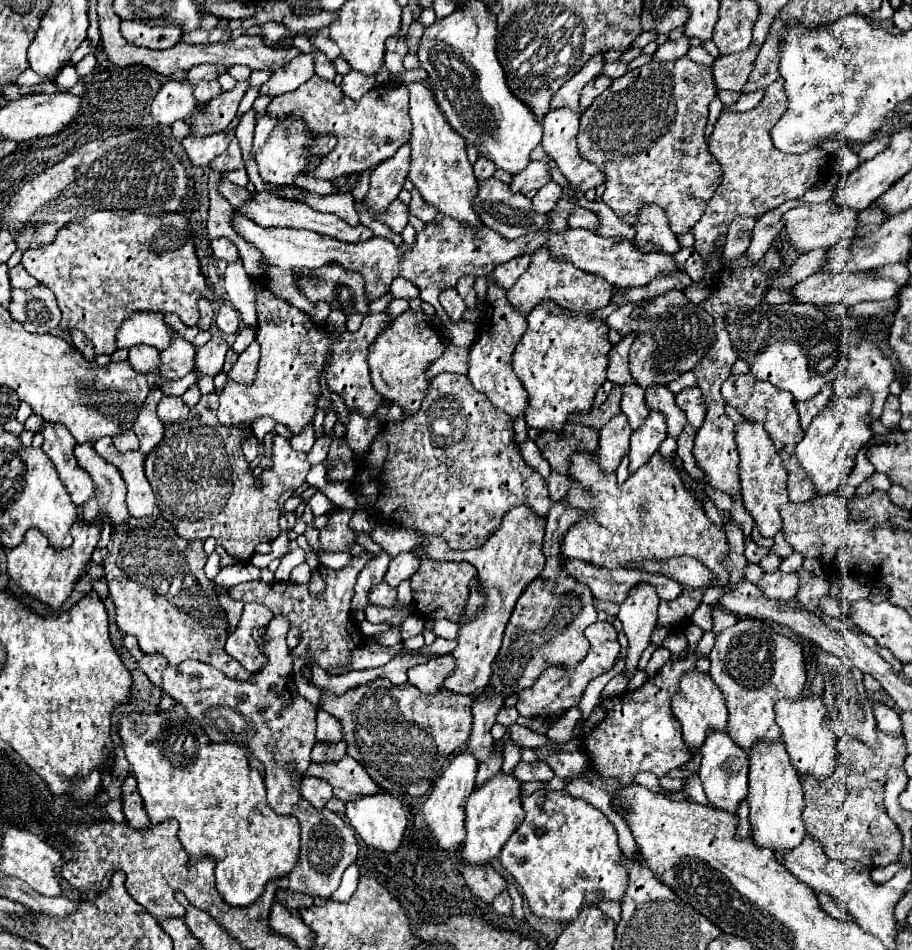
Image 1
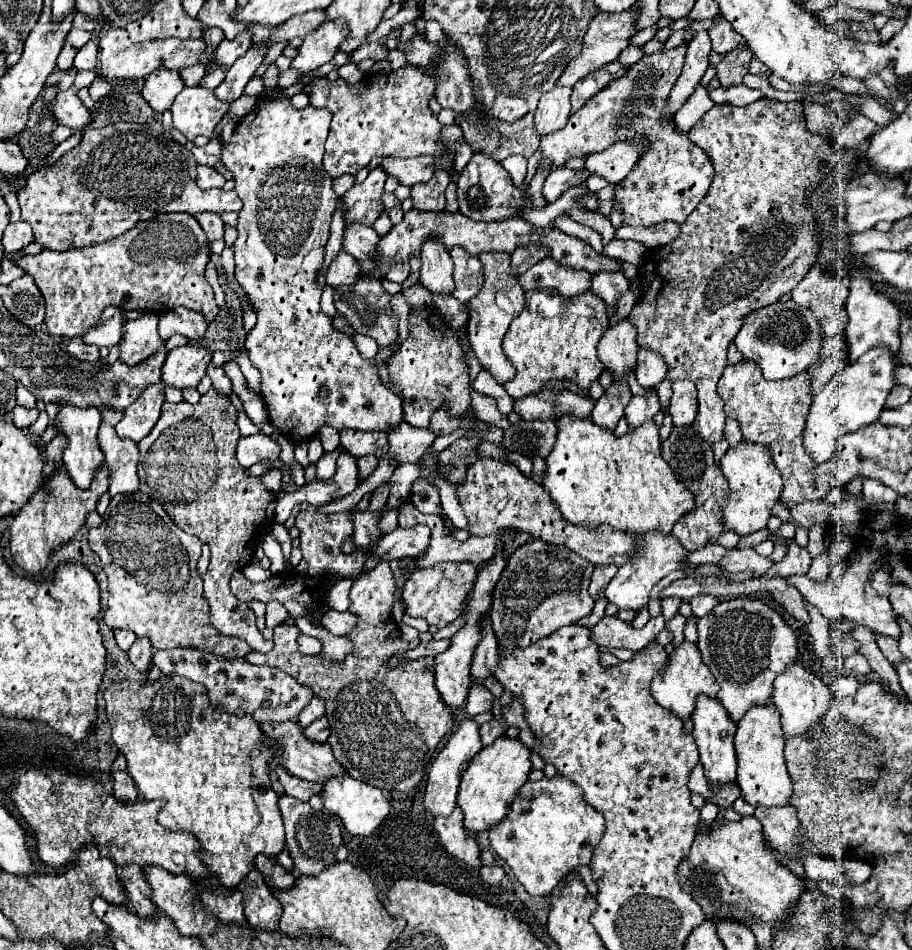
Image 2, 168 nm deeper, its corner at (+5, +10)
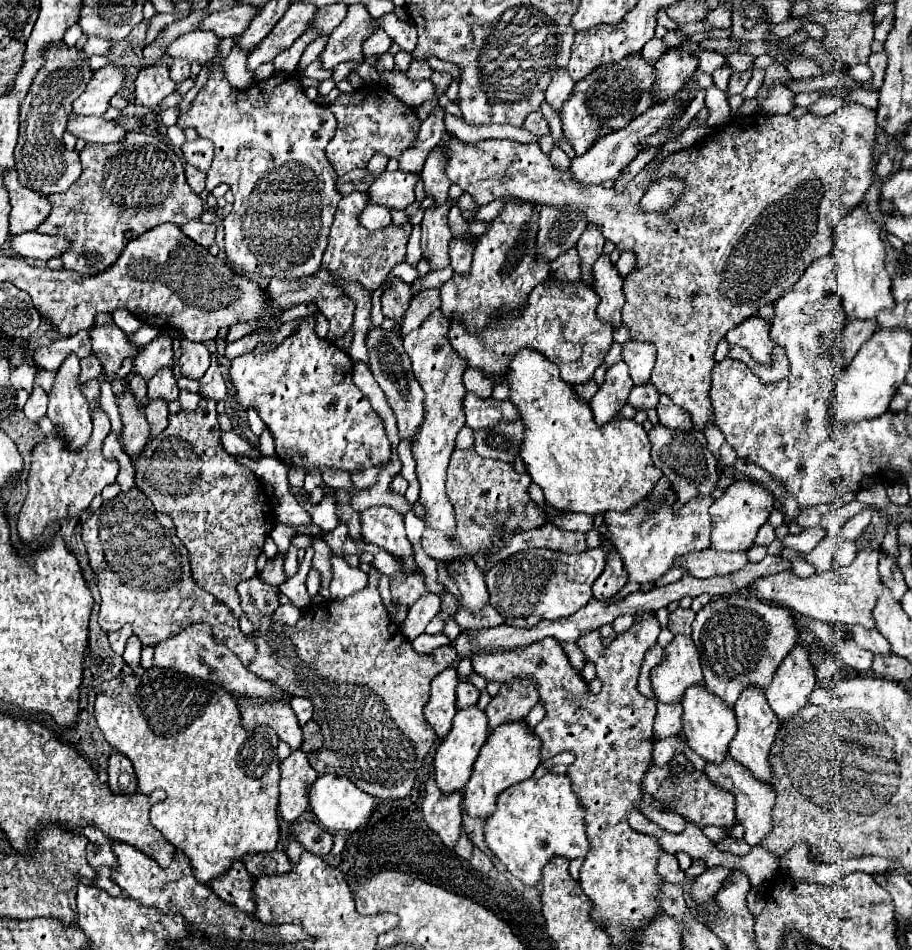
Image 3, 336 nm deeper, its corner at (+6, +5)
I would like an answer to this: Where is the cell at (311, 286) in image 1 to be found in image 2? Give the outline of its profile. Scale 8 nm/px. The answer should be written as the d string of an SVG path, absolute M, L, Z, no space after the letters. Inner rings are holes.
M362 277L356 281L356 285L352 287L338 287L334 289L334 303L336 303L336 309L342 317L346 317L352 327L362 333L362 335L368 335L372 337L380 349L394 349L398 351L398 319L392 311L392 295L386 293L382 289L382 283L378 279L372 279L372 281L364 281Z

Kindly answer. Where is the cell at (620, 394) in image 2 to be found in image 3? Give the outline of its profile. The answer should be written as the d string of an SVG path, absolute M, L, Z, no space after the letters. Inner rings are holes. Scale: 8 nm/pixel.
M617 362L607 370L603 386L591 398L591 410L597 426L609 424L621 412L631 388L633 388L633 380L629 378L629 370L625 362Z

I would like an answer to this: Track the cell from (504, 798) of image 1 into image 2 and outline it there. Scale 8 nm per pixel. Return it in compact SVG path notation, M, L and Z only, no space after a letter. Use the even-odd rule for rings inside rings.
M502 735L492 745L482 747L482 751L476 753L468 769L464 771L458 793L458 807L464 811L466 829L476 835L502 821L502 817L506 817L508 813L508 801L512 801L516 797L516 791L528 781L530 771L530 749L520 743L520 739Z

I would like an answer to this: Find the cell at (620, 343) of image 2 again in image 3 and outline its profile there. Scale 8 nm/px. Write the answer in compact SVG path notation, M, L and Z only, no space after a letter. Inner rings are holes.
M601 254L599 260L593 264L595 270L595 292L599 294L601 302L597 306L597 318L603 322L609 322L611 326L619 328L621 326L621 310L625 304L625 294L623 294L623 280L613 268L611 260L607 254Z

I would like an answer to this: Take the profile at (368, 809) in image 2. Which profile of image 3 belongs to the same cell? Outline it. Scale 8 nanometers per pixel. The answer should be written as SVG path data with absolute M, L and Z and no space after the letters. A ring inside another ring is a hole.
M323 774L313 782L311 792L309 792L309 800L311 800L309 808L315 814L317 822L323 828L331 830L331 832L339 832L339 830L357 832L357 830L363 830L369 824L371 814L373 814L373 806L375 806L375 798L371 794L359 790L347 778L335 776L335 774Z

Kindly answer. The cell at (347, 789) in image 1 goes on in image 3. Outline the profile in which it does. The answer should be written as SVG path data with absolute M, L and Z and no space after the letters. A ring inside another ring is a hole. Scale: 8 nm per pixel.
M247 698L239 700L239 710L243 716L243 726L255 728L259 724L271 726L277 736L291 746L291 752L301 750L303 732L297 722L297 716L293 714L291 706L287 702L251 702Z

